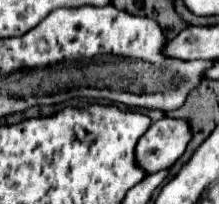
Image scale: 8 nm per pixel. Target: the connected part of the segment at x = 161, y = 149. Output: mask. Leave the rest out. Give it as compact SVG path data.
M162 118L154 122L150 130L138 140L136 164L146 174L170 168L184 154L190 136L188 122L174 118Z

